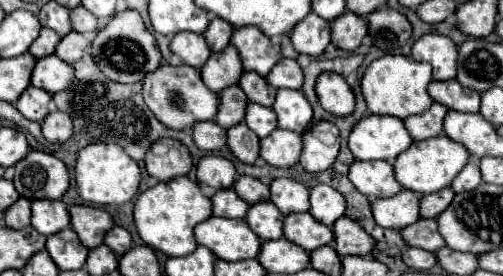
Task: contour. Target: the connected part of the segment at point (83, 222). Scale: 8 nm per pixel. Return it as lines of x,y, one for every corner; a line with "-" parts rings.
72,205
68,207
72,229
78,233
80,243
86,249
94,249
102,243
102,235
112,229
114,221
112,217
102,209
94,205

